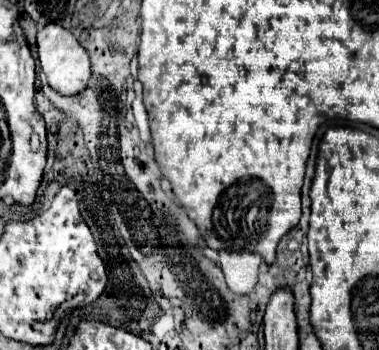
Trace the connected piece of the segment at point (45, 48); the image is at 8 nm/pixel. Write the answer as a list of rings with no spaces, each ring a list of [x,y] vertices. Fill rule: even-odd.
[[[48,23],[42,31],[38,31],[38,61],[44,75],[48,77],[50,87],[60,95],[76,95],[84,91],[84,87],[88,85],[90,57],[82,49],[82,45],[76,41],[76,37],[62,25]]]

